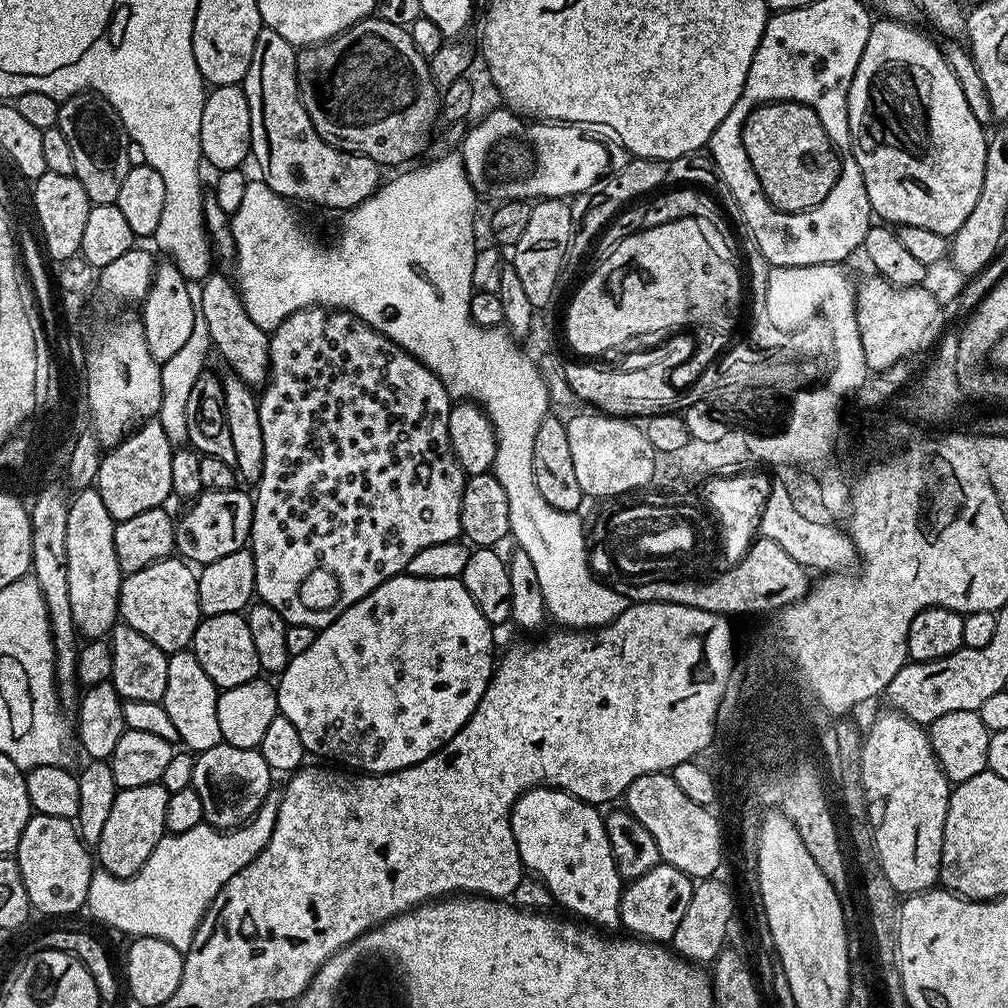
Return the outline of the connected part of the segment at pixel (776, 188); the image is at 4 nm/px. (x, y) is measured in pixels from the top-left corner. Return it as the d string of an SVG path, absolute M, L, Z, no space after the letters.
M793 100L756 107L744 123L743 145L763 193L780 212L798 213L816 208L830 194L841 174L839 152L830 142L817 112Z

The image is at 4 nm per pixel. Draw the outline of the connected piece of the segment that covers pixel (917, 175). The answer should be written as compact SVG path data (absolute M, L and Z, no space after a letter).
M880 18L866 38L866 50L858 58L858 70L850 82L848 121L852 135L852 153L862 170L870 206L881 221L892 226L916 226L947 238L970 218L974 202L984 192L982 178L986 170L989 137L985 125L974 118L954 70L946 62L941 45L928 40L924 32L902 20Z

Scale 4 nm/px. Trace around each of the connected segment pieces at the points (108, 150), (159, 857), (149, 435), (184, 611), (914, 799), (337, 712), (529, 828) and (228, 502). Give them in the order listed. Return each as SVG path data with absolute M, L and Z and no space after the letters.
M78 92L61 103L58 127L66 134L66 142L70 142L74 176L82 182L82 190L86 190L93 204L114 204L122 178L126 178L130 168L130 158L126 158L128 131L122 126L114 106L97 93Z
M273 790L262 802L262 806L247 824L241 824L238 828L221 830L212 827L207 822L201 822L185 832L166 834L156 843L156 849L146 858L142 870L130 878L123 880L103 870L93 871L90 878L90 890L88 891L87 911L92 911L96 920L117 928L120 932L129 932L129 937L149 936L150 938L162 938L162 942L170 942L170 946L187 950L192 947L192 939L200 925L200 919L204 917L212 899L254 858L264 849L266 842L270 842L270 834L274 834L274 822L278 818L280 806L280 792Z
M153 418L141 424L116 447L103 453L94 487L100 492L102 501L116 522L134 518L134 514L142 514L142 510L161 507L165 503L164 499L172 496L170 462L173 451L174 445L166 438L166 430L162 430L159 419Z
M180 558L159 560L142 570L127 573L121 582L119 619L134 630L138 630L138 634L142 634L142 638L150 638L150 642L154 642L154 646L158 646L158 650L169 654L185 651L191 645L202 619L196 577L197 573L194 571L193 565Z
M887 710L872 725L868 732L863 733L863 744L861 746L861 778L864 783L865 794L868 799L868 819L871 821L871 827L874 829L874 856L880 859L878 868L884 876L890 880L891 886L899 894L911 894L913 892L929 891L940 880L940 859L944 849L944 823L948 813L948 794L950 791L950 781L946 773L941 770L938 758L932 749L932 743L928 737L927 731L921 725L915 724L910 718L906 718L895 710Z
M401 574L382 582L366 598L354 602L330 626L319 629L316 641L308 647L303 654L291 657L284 671L279 673L280 684L275 685L276 706L279 715L290 718L298 734L302 734L302 746L305 753L316 756L325 756L325 761L341 760L344 765L352 770L359 770L364 774L379 774L381 772L397 772L403 768L414 766L435 752L445 744L474 714L482 694L488 683L492 681L494 671L494 656L492 660L492 632L493 625L478 610L474 598L470 598L470 590L466 590L463 579L460 578L418 578Z
M531 788L516 799L512 808L512 833L514 842L518 842L521 865L527 871L529 868L532 871L529 873L548 887L557 905L561 904L566 911L581 916L576 917L581 921L604 930L612 930L608 928L615 929L619 925L622 877L610 850L610 838L606 834L604 816L597 805L588 804L585 800L565 792L563 788Z
M236 488L230 490L207 490L200 493L187 505L188 513L175 521L175 551L185 561L196 566L214 562L218 558L226 558L226 554L234 554L234 550L245 547L249 543L252 530L253 497Z

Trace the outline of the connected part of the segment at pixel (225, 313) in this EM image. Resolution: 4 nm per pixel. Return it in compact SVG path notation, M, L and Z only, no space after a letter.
M217 270L209 271L199 285L198 306L206 317L206 326L210 330L212 347L216 354L229 364L231 371L241 380L253 386L263 386L268 383L270 365L268 363L269 333L263 332L250 318L235 283L232 284Z

